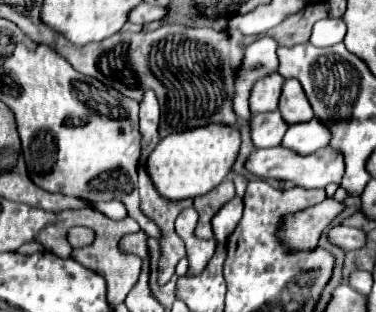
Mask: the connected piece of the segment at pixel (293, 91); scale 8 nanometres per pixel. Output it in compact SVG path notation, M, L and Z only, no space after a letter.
M287 79L281 99L279 99L279 111L283 119L293 125L293 123L303 123L313 119L313 109L305 97L305 91L297 79Z

